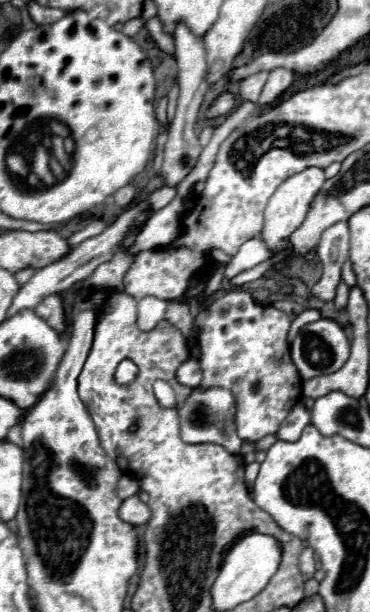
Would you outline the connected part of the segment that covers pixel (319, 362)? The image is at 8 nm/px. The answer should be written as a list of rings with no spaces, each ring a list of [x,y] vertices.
[[[318,319],[318,321],[308,323],[300,329],[300,333],[296,335],[296,339],[290,345],[290,351],[292,351],[292,361],[296,363],[300,377],[304,381],[308,381],[322,373],[336,373],[348,361],[350,341],[348,341],[344,329],[336,321]]]

